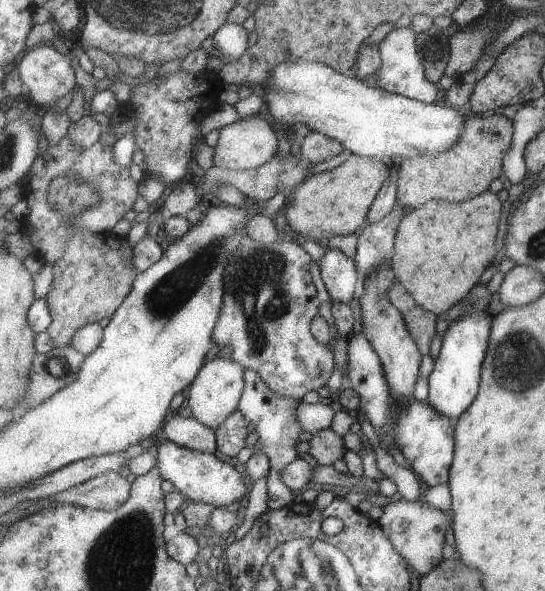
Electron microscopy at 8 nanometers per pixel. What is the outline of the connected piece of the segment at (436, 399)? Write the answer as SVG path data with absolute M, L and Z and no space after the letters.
M489 309L468 313L446 331L431 377L430 401L444 416L460 418L475 402L483 384L484 363L496 316Z

